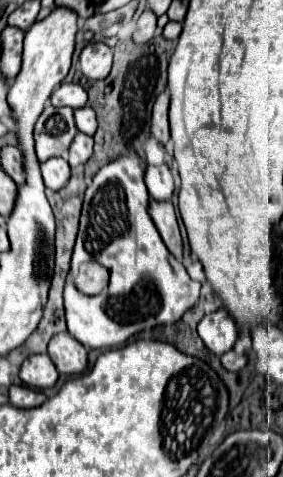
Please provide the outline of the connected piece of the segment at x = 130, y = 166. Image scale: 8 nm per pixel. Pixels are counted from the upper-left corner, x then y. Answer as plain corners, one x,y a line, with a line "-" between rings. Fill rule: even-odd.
133,149
121,153
117,161
103,165
85,191
79,235
63,295
67,329
89,349
119,347
145,329
171,325
199,301
201,283
191,281
185,267
179,267
181,273
173,269
169,251
147,209
149,193
145,187
145,161
139,153
133,153
-
87,261
97,261
107,267
109,285
105,293
85,295
75,287
79,265

